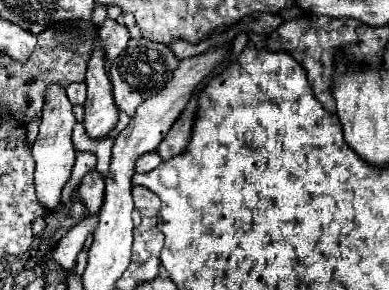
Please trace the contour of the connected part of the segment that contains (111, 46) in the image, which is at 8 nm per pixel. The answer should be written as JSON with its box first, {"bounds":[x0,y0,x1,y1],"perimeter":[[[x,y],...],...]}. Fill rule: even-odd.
{"bounds":[99,17,129,62],"perimeter":[[[107,17],[105,23],[99,27],[99,39],[101,39],[99,43],[103,45],[103,49],[107,54],[107,59],[113,62],[127,47],[129,31],[127,31],[127,27],[123,27],[117,21]]]}

